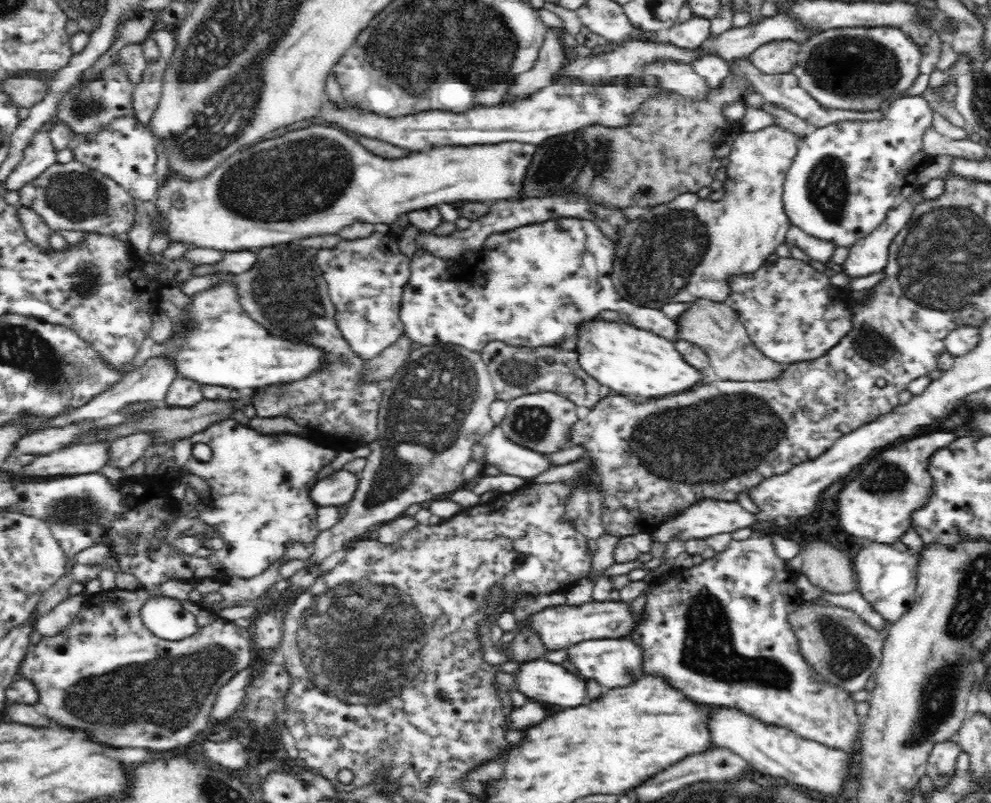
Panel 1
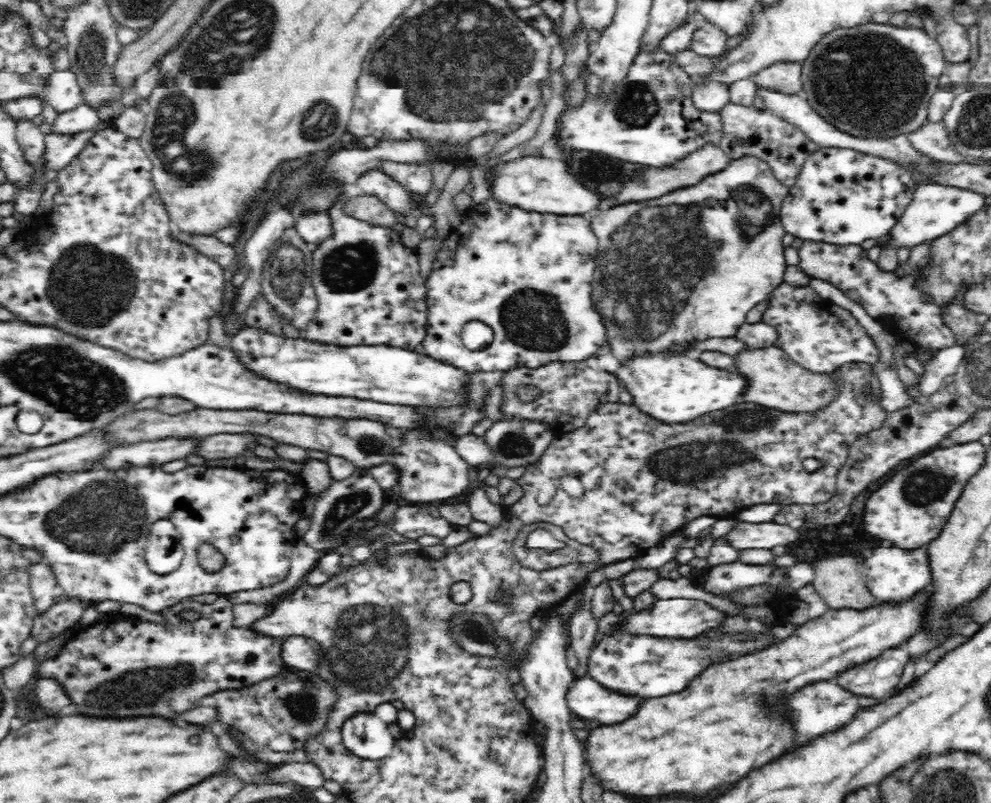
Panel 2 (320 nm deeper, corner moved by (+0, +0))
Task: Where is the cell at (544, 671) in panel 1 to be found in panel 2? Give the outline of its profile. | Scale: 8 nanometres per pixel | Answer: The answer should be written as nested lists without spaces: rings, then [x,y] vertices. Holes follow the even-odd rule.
[[[588,675],[574,677],[565,694],[568,708],[581,720],[612,724],[636,710],[636,698],[626,698]]]

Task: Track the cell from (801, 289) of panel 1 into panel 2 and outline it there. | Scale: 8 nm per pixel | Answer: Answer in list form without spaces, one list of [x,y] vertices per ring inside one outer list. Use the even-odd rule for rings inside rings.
[[[781,282],[767,296],[768,306],[762,312],[764,324],[777,332],[774,345],[802,368],[818,374],[833,373],[847,362],[869,362],[879,359],[880,347],[850,309],[821,297],[810,285],[792,286]]]

